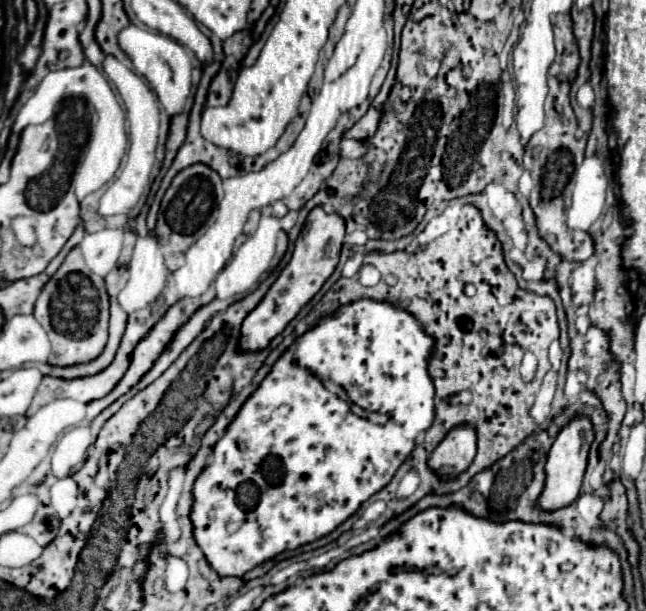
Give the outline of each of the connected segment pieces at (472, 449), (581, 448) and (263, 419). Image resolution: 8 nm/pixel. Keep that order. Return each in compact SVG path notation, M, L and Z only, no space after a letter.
M459 424L447 432L429 458L429 466L441 478L455 478L473 462L477 452L477 430L471 424Z
M577 416L573 418L557 436L557 440L553 442L549 456L547 456L547 464L545 464L545 472L547 472L547 480L545 480L545 490L539 498L539 506L543 510L555 510L555 508L563 508L567 504L571 504L583 486L583 476L587 470L587 460L589 460L589 448L595 440L595 430L593 424L587 416Z
M361 298L337 308L337 312L321 318L317 326L299 336L281 354L281 358L273 364L271 372L259 384L259 388L249 396L249 400L245 400L237 416L231 420L223 438L213 446L209 464L201 470L199 478L193 484L193 506L189 514L189 520L193 524L193 536L197 546L203 550L207 562L219 576L243 576L257 564L271 560L283 550L295 550L297 546L323 538L325 534L333 532L341 522L345 522L369 496L373 496L385 484L389 484L397 468L415 448L417 434L421 430L427 430L435 418L435 388L433 378L427 370L431 354L433 338L425 332L425 328L421 328L421 322L411 312L405 312L405 308L389 300L379 302L373 298Z

